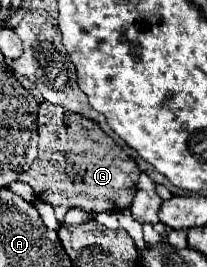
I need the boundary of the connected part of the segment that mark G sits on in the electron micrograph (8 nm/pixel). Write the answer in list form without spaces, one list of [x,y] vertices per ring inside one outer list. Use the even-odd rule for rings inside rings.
[[[42,102],[40,110],[38,110],[38,136],[40,136],[38,158],[34,160],[34,164],[28,172],[20,174],[20,180],[30,184],[40,200],[52,204],[56,220],[60,224],[62,224],[66,212],[76,206],[86,212],[94,212],[94,214],[104,212],[104,210],[120,212],[120,210],[130,208],[140,170],[138,170],[136,162],[94,120],[88,120],[82,114],[70,112],[62,106]]]

